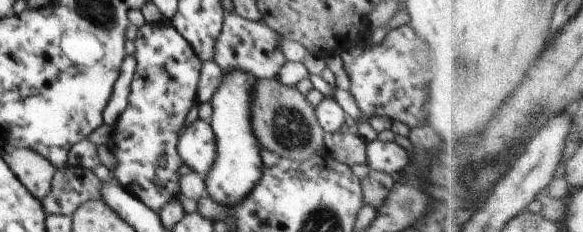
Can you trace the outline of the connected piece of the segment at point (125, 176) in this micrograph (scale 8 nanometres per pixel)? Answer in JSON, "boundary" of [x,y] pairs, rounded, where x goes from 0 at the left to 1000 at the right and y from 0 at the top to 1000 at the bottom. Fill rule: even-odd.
{"boundary":[[[247,103],[237,125],[230,181],[233,297],[226,336],[220,453],[201,509],[190,578],[192,664],[201,690],[192,733],[196,776],[220,828],[232,836],[257,905],[274,922],[285,879],[305,862],[309,845],[310,724],[316,716],[305,664],[307,582],[321,543],[319,504],[338,431],[338,379],[346,263],[319,168],[293,103]]]}

